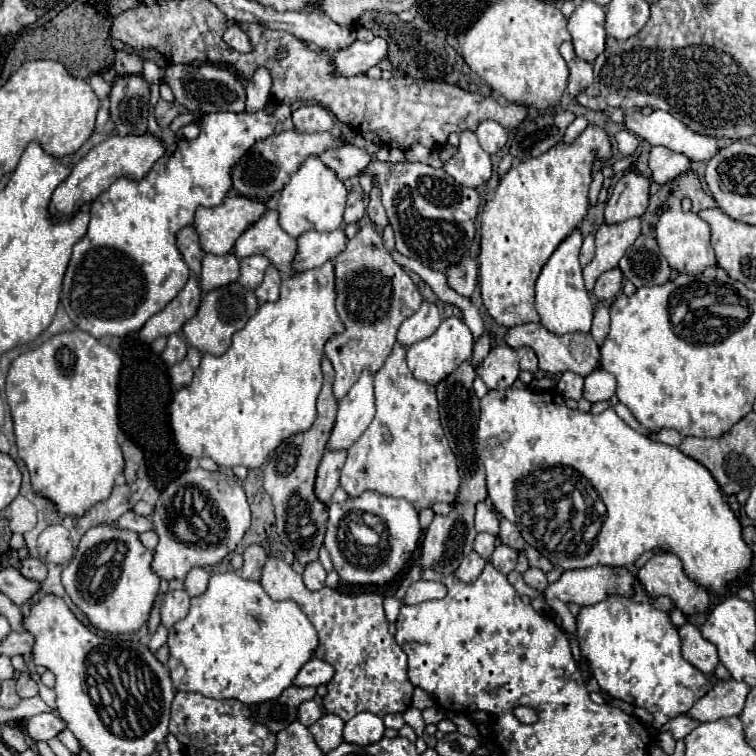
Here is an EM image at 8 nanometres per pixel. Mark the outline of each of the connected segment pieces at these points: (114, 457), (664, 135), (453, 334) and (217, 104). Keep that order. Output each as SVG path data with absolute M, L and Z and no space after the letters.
M62 332L42 346L20 354L6 378L6 398L10 404L18 456L24 460L32 490L56 504L62 516L84 516L94 504L108 500L114 476L124 470L122 450L116 442L118 428L118 376L122 360L106 344L88 332Z
M654 110L648 116L630 112L624 126L636 136L648 140L652 146L666 146L688 156L692 162L706 162L720 150L716 138L692 132L684 122L664 110Z
M450 316L450 318L442 320L442 324L438 326L438 330L432 336L428 336L408 348L408 354L406 354L408 368L418 380L436 386L440 380L444 380L444 376L448 376L448 372L454 372L462 362L472 358L472 346L474 346L474 342L472 342L472 334L470 334L468 326L462 320Z
M178 64L178 66L168 66L166 68L166 80L174 92L174 100L182 104L190 112L244 112L244 86L224 66L216 64L202 64L202 66L192 66L192 64Z

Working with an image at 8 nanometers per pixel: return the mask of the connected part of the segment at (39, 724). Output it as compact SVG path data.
M48 712L48 714L32 716L30 720L26 720L24 728L32 740L50 740L56 738L60 732L64 732L66 724L58 714Z

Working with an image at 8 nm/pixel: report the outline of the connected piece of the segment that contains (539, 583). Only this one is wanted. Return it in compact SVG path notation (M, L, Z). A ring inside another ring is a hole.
M528 568L528 570L522 574L522 578L524 578L524 582L526 582L528 586L532 586L532 588L536 588L536 590L540 590L540 592L544 592L546 586L548 586L546 574L544 574L542 570L538 570L538 568Z

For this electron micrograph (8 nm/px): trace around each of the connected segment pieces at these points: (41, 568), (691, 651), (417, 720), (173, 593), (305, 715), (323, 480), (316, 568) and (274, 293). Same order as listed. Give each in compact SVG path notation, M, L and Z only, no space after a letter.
M30 556L30 558L22 560L20 574L22 574L22 576L26 576L26 578L30 578L30 580L42 582L42 580L46 578L46 574L48 574L48 568L46 568L46 564L44 564L42 560L38 560L38 558L32 558L32 556Z
M690 622L680 626L678 634L680 634L680 640L682 640L682 656L692 666L696 666L700 672L704 672L706 676L714 674L714 668L718 664L716 646L712 642L704 640L700 630Z
M408 708L408 710L404 712L404 722L414 728L416 736L422 736L422 734L424 734L424 726L426 726L426 724L424 724L424 720L422 720L422 712L420 712L420 710Z
M170 590L170 592L166 592L164 606L160 610L162 624L166 628L172 628L172 624L176 624L178 620L182 620L188 614L188 608L190 608L190 596L188 596L186 590Z
M306 700L306 702L300 704L300 708L298 708L298 720L300 720L304 726L312 726L320 716L322 716L322 710L320 710L320 706L318 706L314 700Z
M344 450L326 452L322 456L322 462L320 462L318 472L316 472L316 484L314 484L316 498L322 504L330 504L332 494L338 488L338 478L340 478L340 470L344 466L344 460L346 460L346 452Z
M314 560L312 564L306 564L304 568L304 584L308 590L320 590L326 580L326 570L322 568L320 560Z
M274 266L266 268L264 282L256 288L256 296L260 302L276 302L280 296L280 272Z

